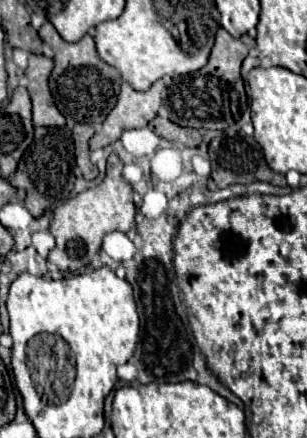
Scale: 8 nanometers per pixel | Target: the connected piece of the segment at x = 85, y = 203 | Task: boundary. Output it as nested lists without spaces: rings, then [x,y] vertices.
[[[111,154],[107,160],[107,176],[101,184],[95,188],[89,188],[75,198],[63,202],[55,208],[53,220],[51,220],[51,234],[57,240],[55,250],[49,252],[49,262],[55,264],[59,270],[77,272],[89,266],[93,256],[101,250],[103,236],[119,230],[129,232],[129,228],[135,224],[135,204],[133,204],[133,188],[129,182],[121,176],[123,162],[117,154]]]

